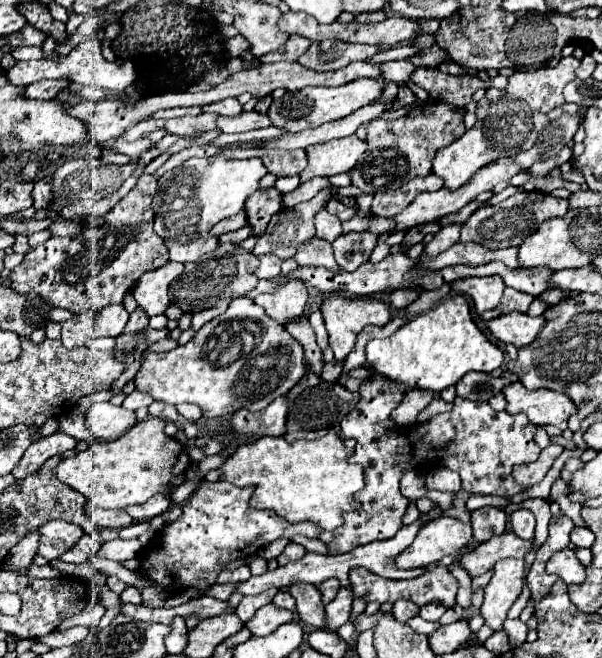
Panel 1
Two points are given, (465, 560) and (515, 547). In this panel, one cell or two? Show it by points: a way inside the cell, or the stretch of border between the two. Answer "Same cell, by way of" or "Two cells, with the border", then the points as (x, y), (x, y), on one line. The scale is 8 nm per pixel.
Same cell, by way of (490, 558)

